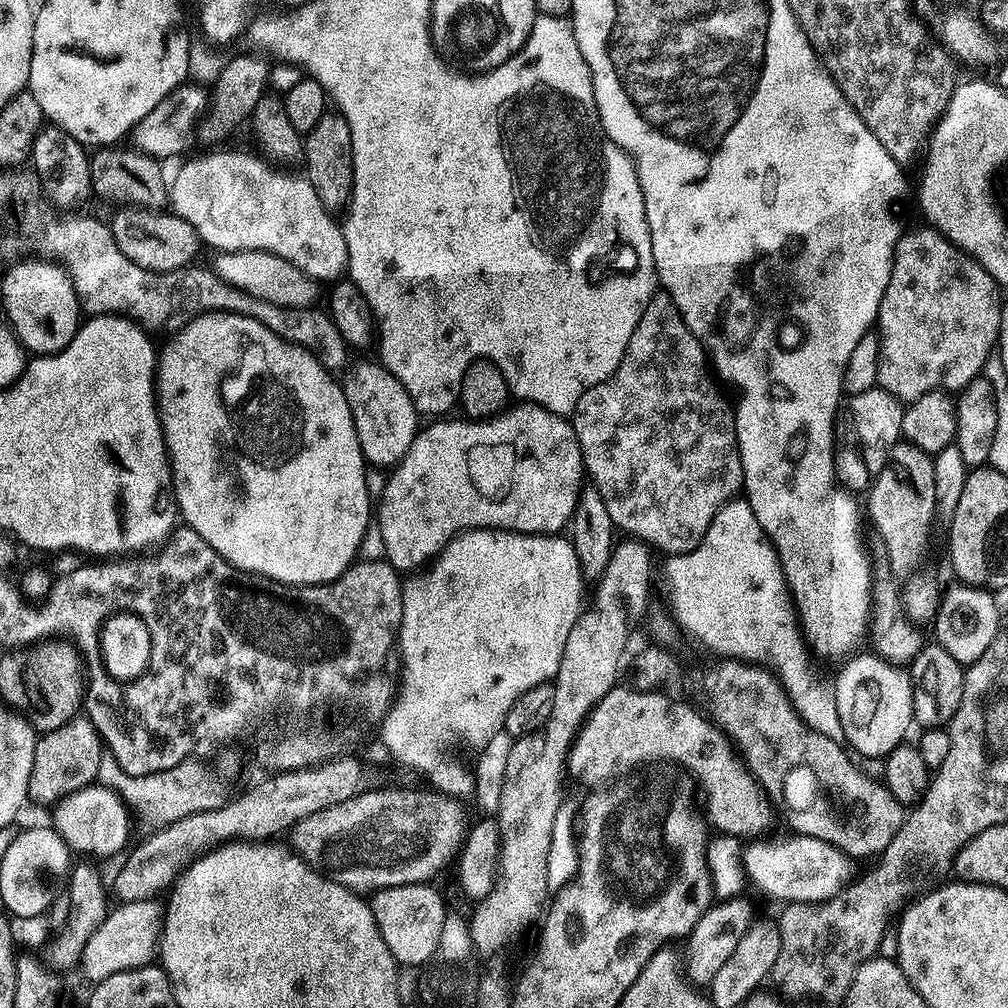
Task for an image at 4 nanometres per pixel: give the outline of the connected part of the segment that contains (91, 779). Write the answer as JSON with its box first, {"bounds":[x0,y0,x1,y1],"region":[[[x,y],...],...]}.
{"bounds":[29,714,102,806],"region":[[[77,714],[66,721],[58,730],[43,733],[37,739],[34,750],[34,766],[30,770],[29,801],[34,805],[55,806],[70,794],[95,785],[98,780],[98,766],[102,755],[102,741],[96,727],[88,717]]]}

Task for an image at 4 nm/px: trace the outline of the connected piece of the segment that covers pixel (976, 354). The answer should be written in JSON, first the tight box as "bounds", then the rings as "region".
{"bounds":[876,227,1002,402],"region":[[[923,227],[905,231],[896,243],[890,282],[886,294],[882,294],[878,317],[880,361],[876,382],[902,402],[922,398],[922,394],[937,391],[941,385],[948,390],[965,388],[983,373],[986,358],[993,355],[1000,339],[1002,292],[994,277],[941,232]]]}

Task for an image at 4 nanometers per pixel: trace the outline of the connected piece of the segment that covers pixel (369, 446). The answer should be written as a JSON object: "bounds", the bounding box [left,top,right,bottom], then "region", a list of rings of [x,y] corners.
{"bounds":[342,364,421,469],"region":[[[354,364],[347,369],[348,377],[342,380],[342,387],[346,402],[350,402],[350,414],[354,418],[354,430],[358,430],[362,454],[373,469],[391,469],[400,463],[406,450],[410,450],[410,442],[414,442],[421,427],[421,417],[410,394],[406,394],[406,386],[402,386],[383,364]]]}

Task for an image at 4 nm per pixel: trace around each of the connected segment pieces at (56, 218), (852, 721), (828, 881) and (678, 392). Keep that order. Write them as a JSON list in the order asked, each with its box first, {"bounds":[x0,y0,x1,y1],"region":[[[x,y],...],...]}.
[{"bounds":[44,210,350,370],"region":[[[72,210],[65,212],[68,212],[65,216],[59,216],[56,212],[45,214],[44,236],[48,239],[49,250],[64,256],[60,258],[63,258],[65,267],[72,277],[72,284],[76,287],[76,297],[79,298],[81,309],[85,313],[94,316],[107,316],[109,314],[126,316],[152,334],[157,334],[156,332],[160,331],[175,334],[181,328],[186,327],[194,317],[200,316],[204,312],[242,314],[262,322],[262,326],[266,326],[284,340],[302,346],[307,352],[314,354],[314,358],[318,358],[318,362],[323,368],[337,370],[336,368],[342,367],[341,369],[343,369],[349,363],[350,345],[342,338],[342,334],[338,334],[338,326],[334,326],[334,322],[328,317],[327,311],[320,309],[319,312],[319,307],[316,306],[283,308],[282,306],[274,306],[274,302],[262,302],[258,298],[250,298],[250,294],[222,282],[216,273],[207,267],[204,269],[189,266],[169,272],[151,272],[134,262],[130,262],[130,258],[126,258],[126,254],[122,254],[122,250],[118,250],[118,242],[114,242],[112,229],[105,221],[103,224],[102,221],[95,220],[92,216],[75,216],[72,213],[75,211]]]},{"bounds":[834,654,914,758],"region":[[[878,654],[860,655],[853,655],[843,663],[844,669],[834,685],[840,731],[856,756],[887,758],[899,744],[905,743],[904,735],[914,728],[912,677],[901,665],[883,660]]]},{"bounds":[741,833,854,904],"region":[[[785,833],[751,839],[743,847],[741,856],[744,873],[751,885],[753,882],[764,893],[780,900],[779,902],[798,901],[811,904],[821,904],[848,887],[854,876],[854,864],[846,853],[813,836]]]},{"bounds":[570,290,744,554],"region":[[[663,290],[657,291],[656,295],[650,298],[646,310],[642,310],[642,318],[638,318],[638,326],[634,326],[634,334],[630,334],[630,342],[626,346],[626,354],[622,354],[618,370],[614,370],[609,380],[598,382],[598,386],[586,390],[586,394],[578,398],[576,411],[570,417],[572,429],[576,431],[584,455],[584,471],[587,479],[591,487],[596,488],[598,494],[602,494],[602,502],[606,502],[606,510],[621,533],[639,538],[653,549],[661,548],[664,554],[688,552],[700,545],[700,540],[706,534],[710,522],[714,522],[714,514],[718,514],[720,507],[743,489],[744,471],[736,441],[736,414],[730,400],[724,397],[723,390],[725,391],[710,367],[710,357],[705,352],[704,345],[690,330],[690,326],[686,326],[678,306],[674,306],[668,293]]]}]

